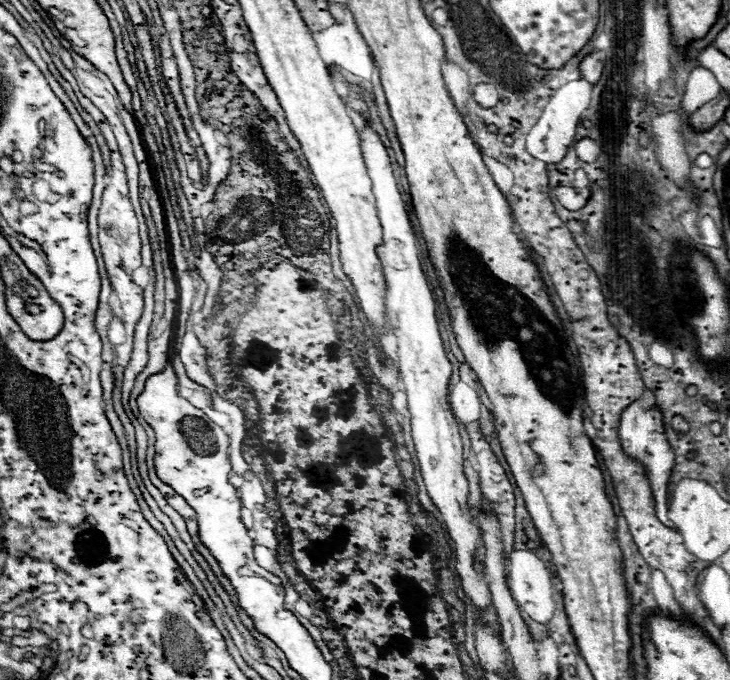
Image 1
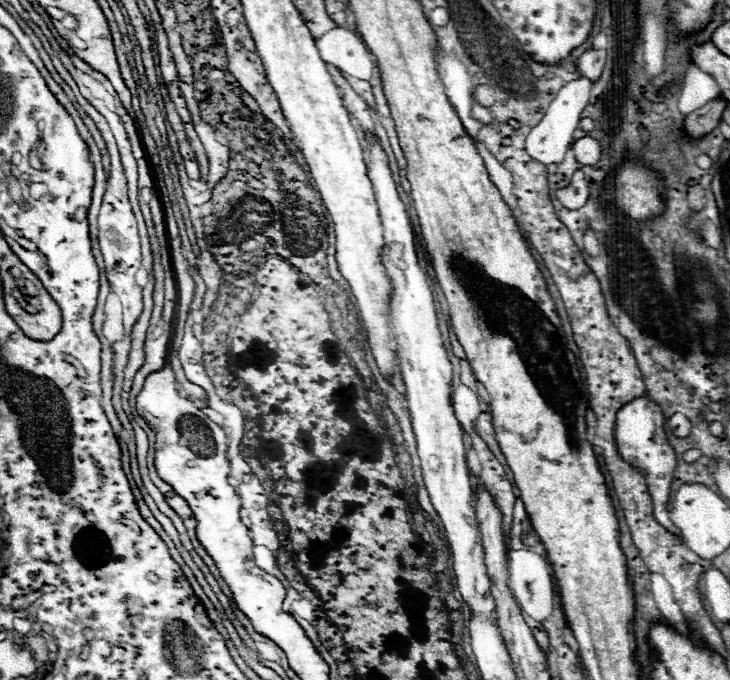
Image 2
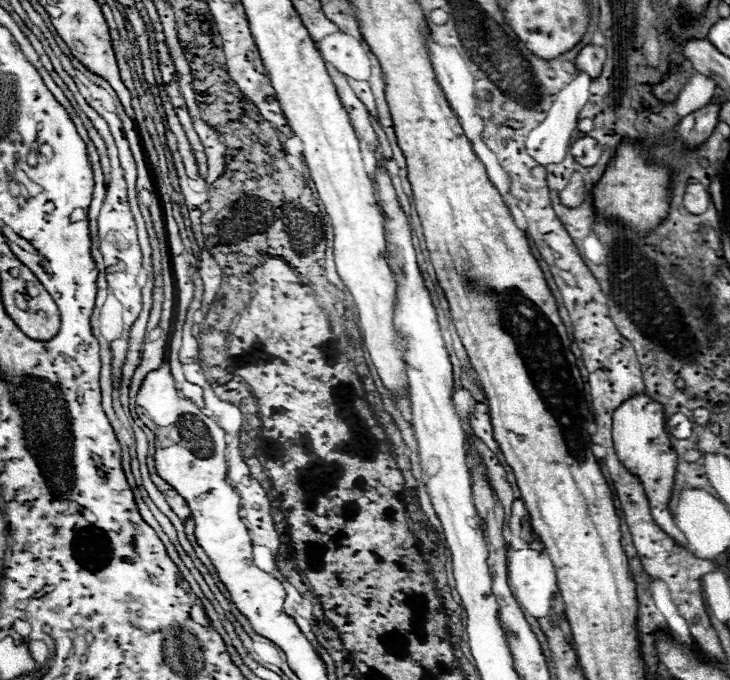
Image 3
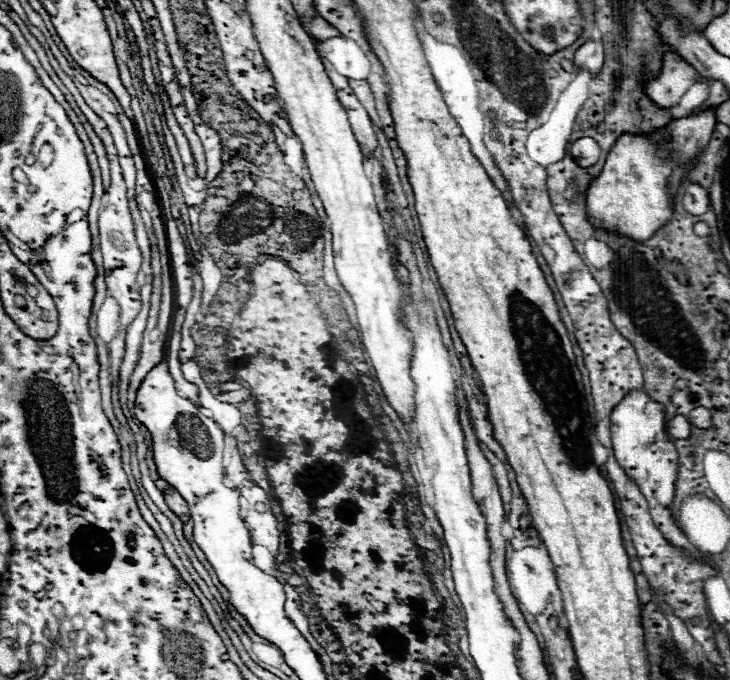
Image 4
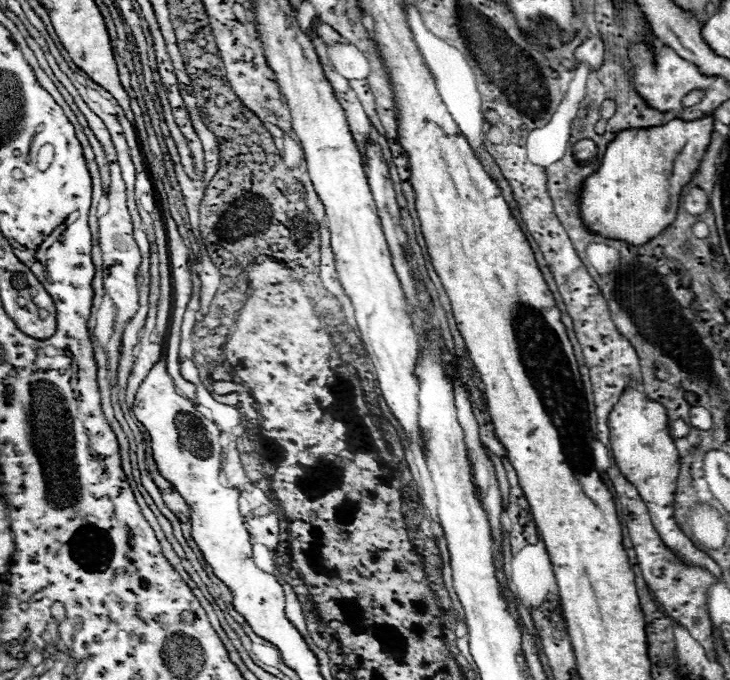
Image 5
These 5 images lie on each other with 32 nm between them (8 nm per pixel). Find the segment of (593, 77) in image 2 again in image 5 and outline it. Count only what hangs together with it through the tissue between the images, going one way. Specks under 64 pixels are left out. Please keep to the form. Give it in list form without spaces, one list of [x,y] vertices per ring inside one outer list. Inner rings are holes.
[[[592,36],[592,38],[588,38],[584,44],[580,44],[576,48],[574,56],[576,56],[578,64],[586,62],[592,70],[598,70],[600,64],[602,64],[602,60],[604,60],[604,44],[602,44],[600,38]]]

